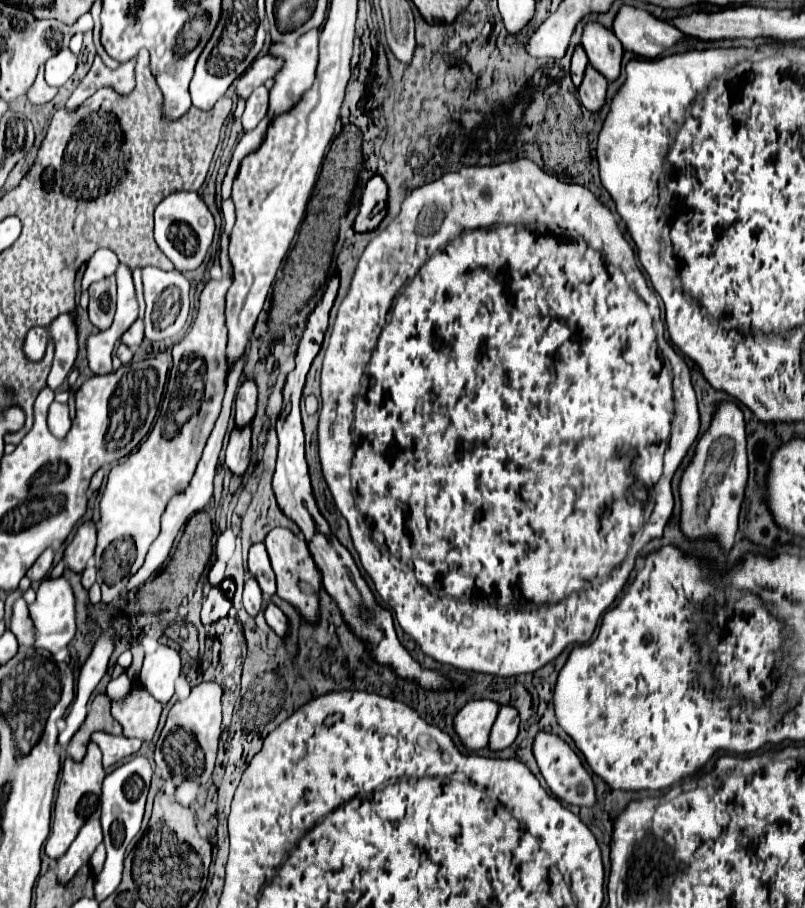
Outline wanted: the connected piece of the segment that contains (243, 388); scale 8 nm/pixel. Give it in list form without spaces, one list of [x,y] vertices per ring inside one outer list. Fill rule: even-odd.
[[[252,379],[244,381],[236,393],[236,425],[246,427],[252,423],[256,413],[256,383]]]

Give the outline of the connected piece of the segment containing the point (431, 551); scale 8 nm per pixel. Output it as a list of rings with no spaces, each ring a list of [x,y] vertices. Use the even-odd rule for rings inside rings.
[[[516,159],[516,161],[498,163],[498,165],[486,165],[486,167],[464,167],[458,173],[446,173],[440,179],[414,189],[404,199],[400,213],[390,221],[390,225],[368,243],[368,247],[364,249],[364,253],[362,253],[362,257],[360,257],[360,261],[356,265],[356,271],[354,271],[354,277],[352,277],[352,283],[350,283],[350,291],[348,291],[348,295],[344,297],[344,301],[342,301],[342,305],[338,309],[338,317],[334,321],[330,343],[328,343],[328,349],[326,349],[326,355],[324,355],[322,377],[320,377],[322,409],[320,409],[320,421],[318,421],[318,457],[320,457],[320,463],[322,463],[324,481],[326,481],[330,493],[334,497],[334,503],[336,503],[338,511],[344,515],[344,519],[350,525],[350,535],[352,535],[352,541],[354,541],[354,549],[360,555],[360,563],[362,563],[364,571],[374,581],[374,587],[376,587],[376,591],[378,591],[382,601],[388,607],[392,607],[400,627],[416,641],[422,653],[426,653],[434,661],[448,663],[448,665],[452,665],[456,669],[478,671],[478,673],[492,673],[492,675],[498,675],[498,677],[510,677],[510,675],[534,673],[536,669],[540,669],[546,663],[550,663],[552,659],[556,659],[568,645],[580,645],[580,643],[590,641],[590,637],[592,637],[592,633],[594,633],[594,629],[598,625],[600,615],[612,605],[616,595],[626,585],[626,581],[630,577],[630,571],[634,569],[634,561],[636,561],[640,549],[650,539],[663,535],[664,527],[668,523],[670,515],[672,515],[672,509],[674,509],[674,497],[672,497],[671,487],[674,472],[678,469],[678,465],[682,463],[682,459],[686,457],[690,445],[696,443],[698,429],[700,429],[698,405],[696,405],[696,395],[694,395],[694,389],[692,389],[690,367],[686,365],[686,361],[662,337],[662,326],[664,323],[660,319],[660,314],[659,298],[654,290],[649,287],[645,274],[636,265],[634,249],[624,237],[624,233],[620,229],[618,221],[614,219],[612,211],[608,207],[604,207],[592,195],[592,191],[588,191],[586,187],[576,185],[576,183],[564,183],[556,175],[550,175],[544,169],[540,169],[530,159]],[[392,301],[394,301],[394,307],[392,307],[394,313],[392,313],[390,323],[386,325],[386,313],[388,313]],[[360,377],[366,379],[362,383],[362,397],[358,397],[360,395],[360,391],[358,391]],[[352,417],[354,417],[354,451],[350,447],[352,445]],[[480,601],[490,603],[490,605],[492,603],[494,605],[506,605],[506,607],[486,607]],[[528,605],[542,605],[542,607],[530,607],[530,611],[514,611],[514,609],[524,609]]]

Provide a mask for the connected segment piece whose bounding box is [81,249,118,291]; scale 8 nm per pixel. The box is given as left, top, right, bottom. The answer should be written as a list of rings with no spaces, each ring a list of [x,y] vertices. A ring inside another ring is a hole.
[[[98,249],[86,263],[86,271],[81,280],[82,290],[87,290],[94,281],[114,275],[116,267],[118,267],[118,257],[110,249]]]

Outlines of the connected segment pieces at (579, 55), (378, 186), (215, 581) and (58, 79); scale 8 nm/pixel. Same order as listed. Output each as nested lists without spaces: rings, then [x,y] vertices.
[[[576,47],[574,55],[572,55],[572,81],[574,81],[576,87],[580,87],[580,83],[584,79],[586,65],[588,65],[588,57],[586,57],[584,49],[582,47]]]
[[[372,177],[360,199],[360,211],[354,219],[354,231],[356,233],[368,233],[378,227],[378,223],[386,215],[386,183],[382,177]]]
[[[219,560],[214,563],[208,574],[208,582],[211,586],[219,586],[225,579],[225,569],[226,563]]]
[[[62,49],[46,61],[46,83],[52,87],[62,87],[76,71],[76,55],[70,49]]]

